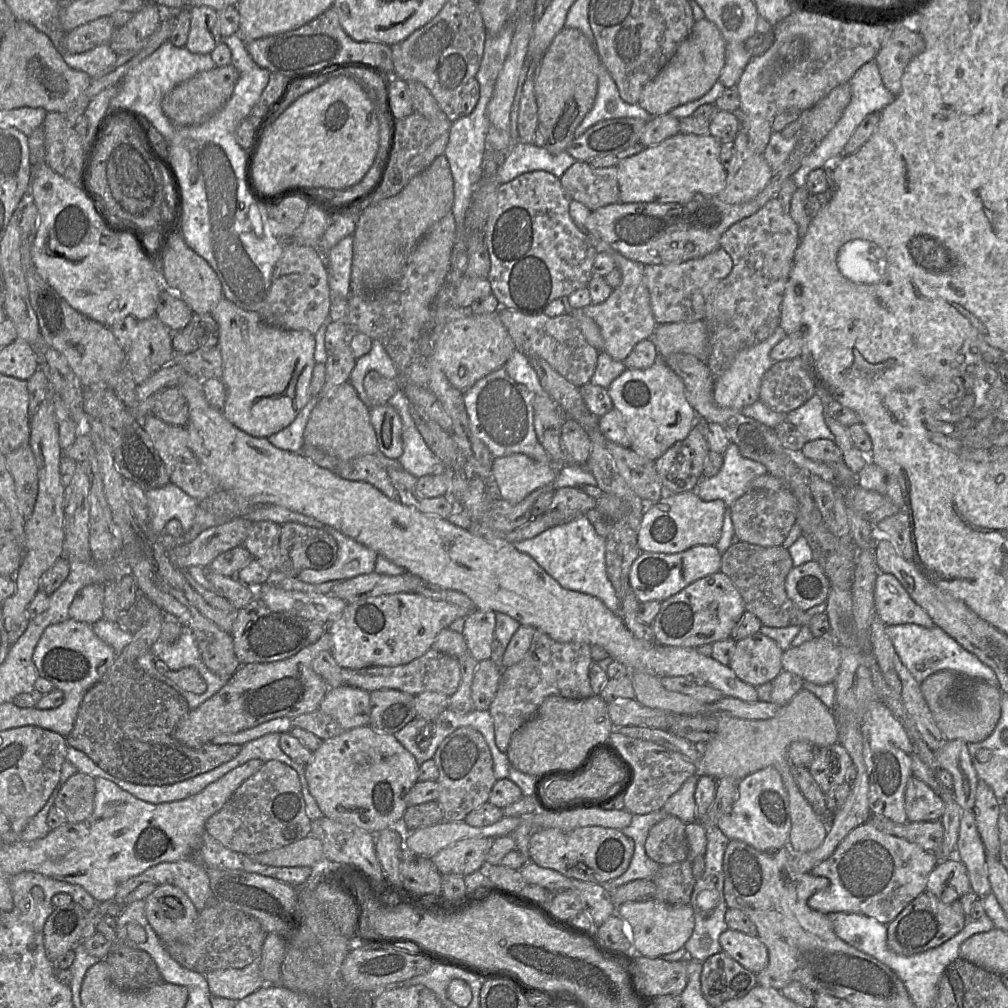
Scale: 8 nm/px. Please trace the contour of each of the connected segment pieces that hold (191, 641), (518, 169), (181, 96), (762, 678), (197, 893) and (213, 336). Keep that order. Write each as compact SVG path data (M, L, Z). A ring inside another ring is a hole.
M187 626L182 627L181 634L174 643L165 643L161 640L156 640L145 654L137 658L136 663L149 675L165 681L179 690L189 704L188 692L166 678L158 670L157 661L163 662L168 670L172 672L184 668L195 669L206 684L207 689L203 694L206 693L207 696L223 688L229 679L215 674L204 664L195 636Z
M518 141L498 169L498 183L507 183L527 172L545 171L560 178L577 161L568 153L553 154L546 148Z
M231 64L199 72L174 87L161 101L165 116L177 127L196 126L216 114L229 100L239 78Z
M757 632L736 641L729 666L738 678L757 688L783 671L783 652L773 639Z
M185 859L160 863L128 879L118 887L114 900L124 903L127 895L145 882L151 882L157 886L171 884L182 889L198 912L205 908L212 897L209 877L205 869L191 859Z
M194 314L189 324L173 333L174 353L188 354L201 347L218 346L218 324L210 314Z

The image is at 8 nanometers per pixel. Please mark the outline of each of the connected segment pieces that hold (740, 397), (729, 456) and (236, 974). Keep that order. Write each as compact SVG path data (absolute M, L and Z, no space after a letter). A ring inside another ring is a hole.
M778 326L766 340L739 352L731 365L715 379L714 400L716 404L720 407L742 410L757 401L762 377L774 364L770 358L771 350L786 337L785 331Z
M732 442L722 456L719 472L713 477L701 478L692 492L704 501L722 500L731 506L750 491L754 479L768 472L763 464L744 457Z
M261 956L241 969L221 969L206 974L210 994L237 1001L266 985L260 959Z

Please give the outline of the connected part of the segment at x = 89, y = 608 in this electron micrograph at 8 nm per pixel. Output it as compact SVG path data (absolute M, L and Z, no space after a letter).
M95 583L83 587L69 607L69 618L93 625L103 618L104 584Z

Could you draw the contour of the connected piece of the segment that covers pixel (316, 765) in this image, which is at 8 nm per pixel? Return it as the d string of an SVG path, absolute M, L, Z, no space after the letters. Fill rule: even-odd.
M364 725L323 740L305 766L305 777L309 792L325 817L377 834L403 818L408 806L405 795L418 781L418 769L413 755L392 734L380 733Z

